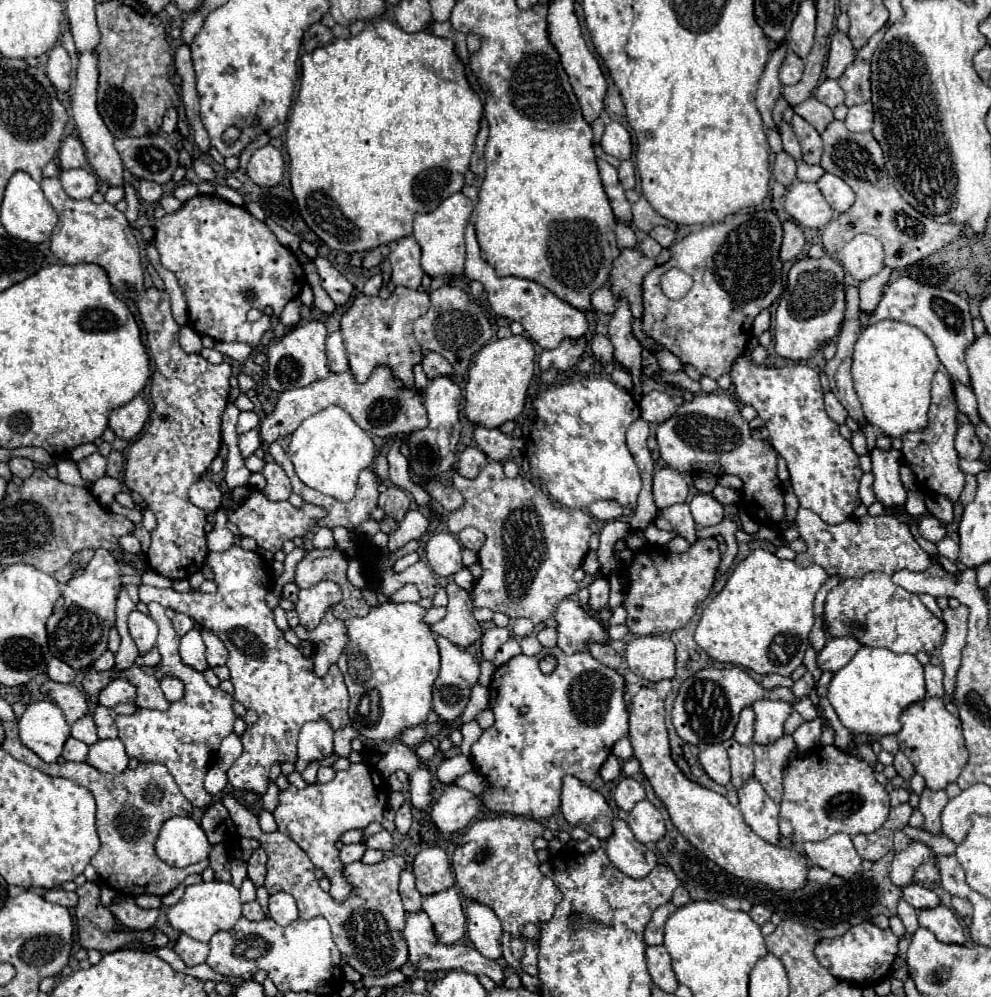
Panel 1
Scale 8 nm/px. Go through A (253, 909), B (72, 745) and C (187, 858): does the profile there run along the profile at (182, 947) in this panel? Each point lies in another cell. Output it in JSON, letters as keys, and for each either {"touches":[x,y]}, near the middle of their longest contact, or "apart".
{"A":"apart","B":"apart","C":"apart"}

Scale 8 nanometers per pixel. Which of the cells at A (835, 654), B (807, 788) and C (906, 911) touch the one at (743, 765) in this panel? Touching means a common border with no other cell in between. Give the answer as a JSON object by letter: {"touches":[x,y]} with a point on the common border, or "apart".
{"A":"apart","B":"apart","C":"apart"}

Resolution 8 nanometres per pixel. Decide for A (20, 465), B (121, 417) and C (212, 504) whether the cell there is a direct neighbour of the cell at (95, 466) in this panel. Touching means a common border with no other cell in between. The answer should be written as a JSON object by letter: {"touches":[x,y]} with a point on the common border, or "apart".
{"A":"apart","B":"apart","C":"apart"}

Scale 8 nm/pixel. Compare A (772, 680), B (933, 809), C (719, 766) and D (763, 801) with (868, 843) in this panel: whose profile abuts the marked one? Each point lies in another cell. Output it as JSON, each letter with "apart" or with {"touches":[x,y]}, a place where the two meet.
{"A":"apart","B":"apart","C":"apart","D":"apart"}

